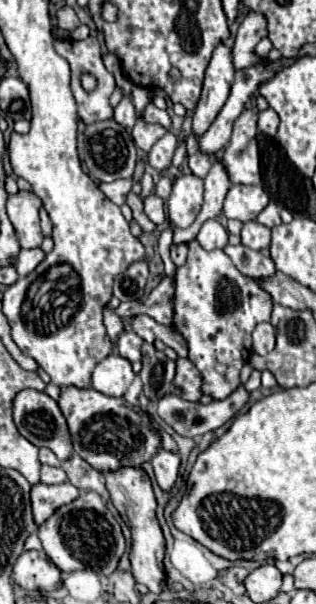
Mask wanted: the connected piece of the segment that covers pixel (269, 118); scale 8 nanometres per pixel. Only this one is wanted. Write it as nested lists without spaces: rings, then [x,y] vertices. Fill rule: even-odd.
[[[266,109],[266,111],[258,113],[258,129],[268,137],[276,135],[276,131],[278,131],[278,115],[276,115],[274,109]]]

